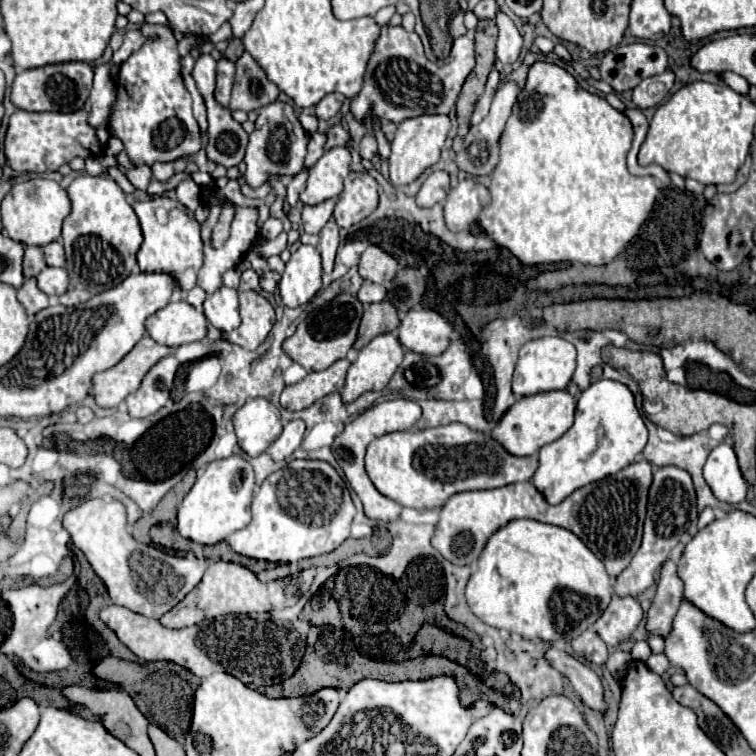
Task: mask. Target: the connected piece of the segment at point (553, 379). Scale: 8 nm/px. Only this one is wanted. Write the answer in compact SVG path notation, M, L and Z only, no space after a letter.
M563 337L533 339L525 343L525 347L521 347L521 355L513 373L513 393L517 397L527 397L535 393L565 389L573 377L573 371L575 371L575 347L569 341L565 341Z

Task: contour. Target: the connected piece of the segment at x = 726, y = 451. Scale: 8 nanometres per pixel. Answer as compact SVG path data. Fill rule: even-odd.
M729 437L709 453L703 467L703 477L719 501L735 505L745 499L747 483L737 465L737 457Z

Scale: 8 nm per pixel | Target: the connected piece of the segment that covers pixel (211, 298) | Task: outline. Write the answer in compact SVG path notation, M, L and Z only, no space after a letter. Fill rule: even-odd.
M219 287L213 295L207 295L205 299L205 317L213 327L219 331L231 333L241 325L239 317L239 299L237 291L229 287Z

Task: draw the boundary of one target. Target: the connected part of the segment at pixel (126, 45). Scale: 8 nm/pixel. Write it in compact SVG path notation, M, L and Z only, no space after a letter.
M127 29L127 33L123 35L123 45L113 53L111 63L123 63L133 51L137 51L141 45L145 43L145 37L141 35L139 29Z

